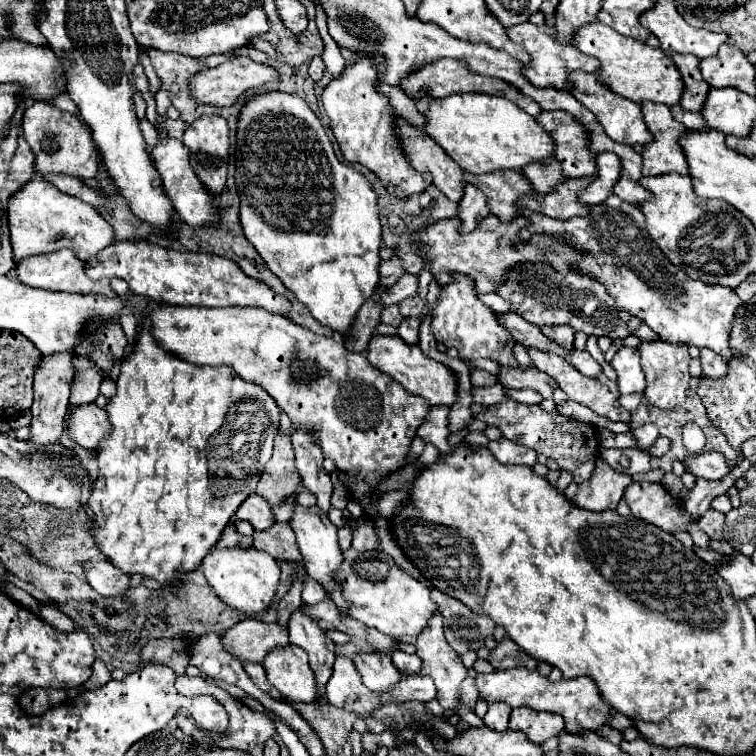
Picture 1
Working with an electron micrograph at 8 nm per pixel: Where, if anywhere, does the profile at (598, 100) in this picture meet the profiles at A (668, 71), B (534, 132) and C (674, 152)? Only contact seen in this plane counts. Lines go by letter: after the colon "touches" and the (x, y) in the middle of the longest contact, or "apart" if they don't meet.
A: touches (614, 91)
B: apart
C: touches (646, 126)

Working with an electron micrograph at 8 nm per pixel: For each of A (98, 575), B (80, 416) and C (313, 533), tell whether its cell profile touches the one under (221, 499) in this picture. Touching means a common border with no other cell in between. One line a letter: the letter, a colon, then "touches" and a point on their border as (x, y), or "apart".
A: touches (118, 567)
B: touches (111, 426)
C: apart

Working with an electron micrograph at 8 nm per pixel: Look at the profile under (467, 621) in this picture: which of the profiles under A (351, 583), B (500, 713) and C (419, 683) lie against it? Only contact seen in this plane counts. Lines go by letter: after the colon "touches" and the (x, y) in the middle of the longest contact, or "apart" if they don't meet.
A: touches (434, 601)
B: apart
C: apart

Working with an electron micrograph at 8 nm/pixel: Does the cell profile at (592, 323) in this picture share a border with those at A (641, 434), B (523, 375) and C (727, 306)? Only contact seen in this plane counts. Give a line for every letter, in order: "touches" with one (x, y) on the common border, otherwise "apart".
A: apart
B: apart
C: touches (602, 285)

